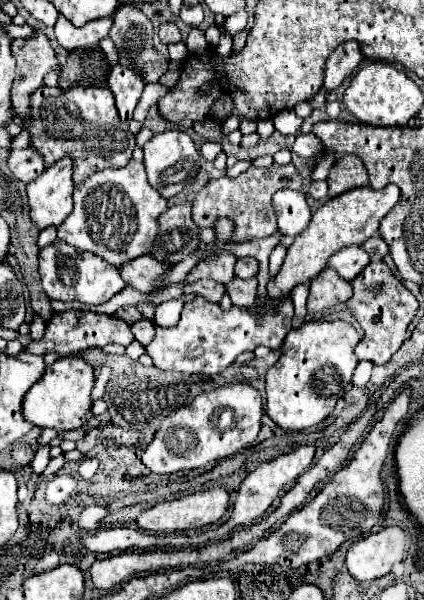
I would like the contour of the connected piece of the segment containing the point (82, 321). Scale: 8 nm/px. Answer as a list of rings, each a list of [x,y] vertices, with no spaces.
[[[66,310],[66,312],[58,312],[54,314],[48,322],[46,322],[46,330],[44,336],[40,340],[32,340],[24,352],[30,354],[58,354],[58,356],[72,356],[72,354],[80,354],[82,350],[88,348],[104,348],[106,344],[118,342],[122,346],[128,346],[134,340],[130,324],[116,318],[116,316],[108,316],[108,314],[96,314],[90,310]]]

